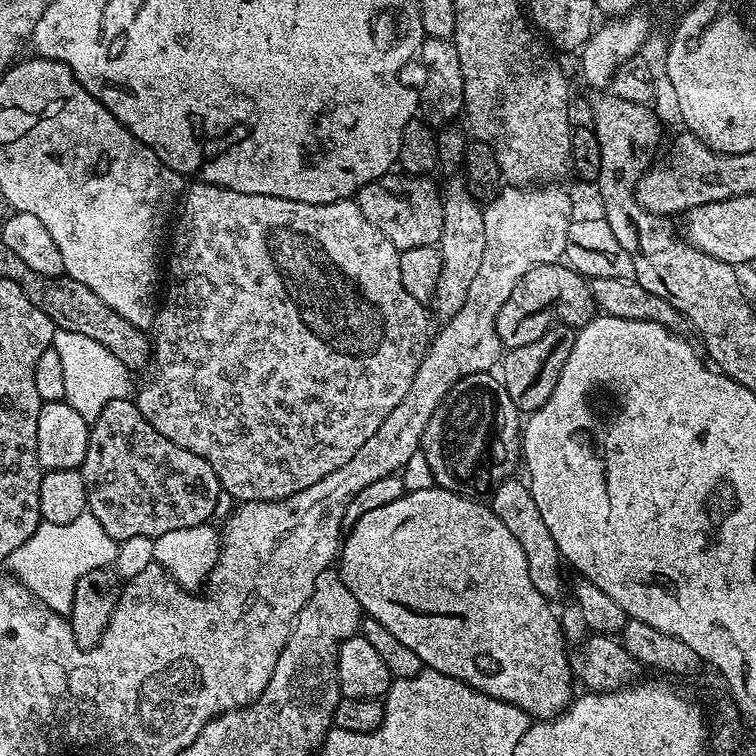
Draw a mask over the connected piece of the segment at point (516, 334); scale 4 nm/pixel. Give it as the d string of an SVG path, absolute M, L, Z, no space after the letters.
M564 262L534 266L518 280L514 291L496 319L496 333L503 347L517 348L534 342L556 323L580 328L592 319L596 307L589 290L589 281Z

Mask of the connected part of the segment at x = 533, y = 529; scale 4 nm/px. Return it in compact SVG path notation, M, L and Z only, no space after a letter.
M517 478L504 480L490 496L490 507L496 517L506 526L507 530L517 539L519 546L526 555L527 570L530 572L530 580L543 596L555 600L564 590L562 580L562 557L557 548L557 543L551 537L542 514L539 513L538 504L534 500L532 491L527 483Z

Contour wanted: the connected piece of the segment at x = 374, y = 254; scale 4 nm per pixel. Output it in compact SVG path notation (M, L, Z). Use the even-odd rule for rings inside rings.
M196 182L193 185L183 193L174 220L176 233L170 236L172 257L166 260L168 293L165 296L163 293L163 303L157 307L150 329L154 349L152 377L141 388L139 385L134 402L142 418L146 418L146 422L150 422L162 438L170 438L178 446L198 454L198 458L206 458L214 474L218 474L221 489L227 495L229 492L233 501L290 498L290 494L298 494L298 490L314 486L314 482L326 478L326 474L338 470L338 466L346 466L346 462L350 462L350 458L354 458L354 454L358 454L362 445L376 433L378 426L386 422L390 410L406 398L406 390L410 390L414 382L426 351L425 341L430 336L430 332L416 325L416 320L427 318L428 312L424 309L427 307L414 298L414 294L406 294L406 286L402 286L402 270L398 270L401 249L396 248L394 242L390 242L390 238L374 226L374 222L366 219L355 199L311 204L266 194L242 194L217 184ZM348 320L372 320L368 324L368 332L362 333L356 344L360 353L348 353L344 349L348 344Z

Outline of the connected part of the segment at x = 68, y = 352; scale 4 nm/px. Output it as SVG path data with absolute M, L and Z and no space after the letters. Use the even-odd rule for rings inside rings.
M57 331L56 336L52 339L52 347L56 348L58 355L62 357L62 371L66 377L66 394L63 401L74 406L74 410L78 410L78 414L82 414L84 420L89 422L96 420L107 404L115 400L129 399L133 395L133 373L126 366L122 366L122 362L118 362L118 358L114 358L114 354L110 354L110 350L106 350L106 346L94 342L94 338L86 338L86 334Z

